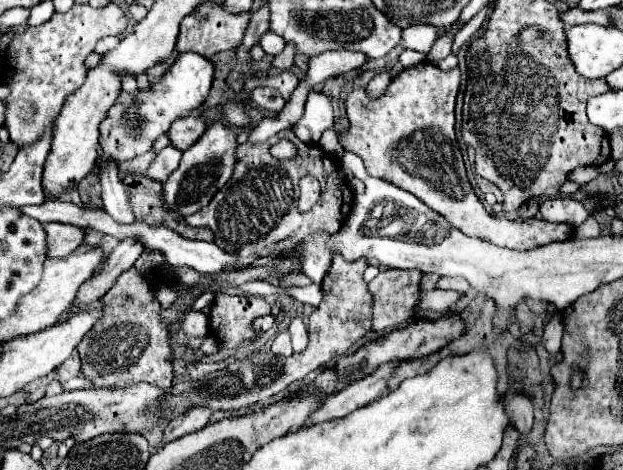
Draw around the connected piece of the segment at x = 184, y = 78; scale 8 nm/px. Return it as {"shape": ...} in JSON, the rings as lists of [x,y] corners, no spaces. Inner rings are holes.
{"shape":[[[184,52],[162,74],[162,78],[158,78],[156,84],[150,86],[148,92],[138,90],[138,94],[132,96],[132,102],[128,102],[128,92],[120,90],[120,96],[114,102],[114,106],[110,108],[108,116],[100,122],[98,158],[122,164],[126,160],[132,160],[134,156],[140,156],[140,154],[152,150],[156,138],[160,134],[166,134],[174,120],[184,118],[194,108],[202,106],[202,102],[206,100],[206,96],[210,92],[212,80],[214,80],[212,62],[200,54]]]}

